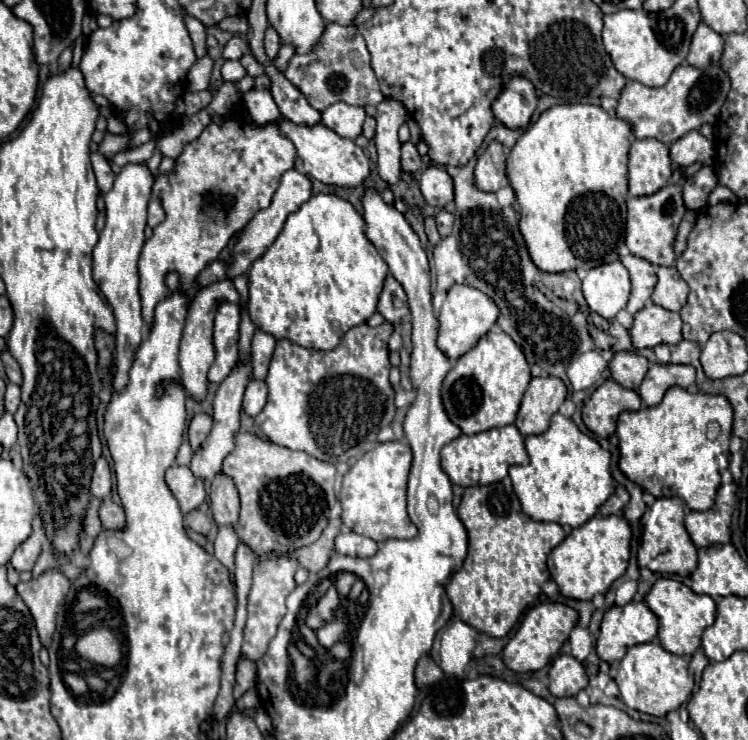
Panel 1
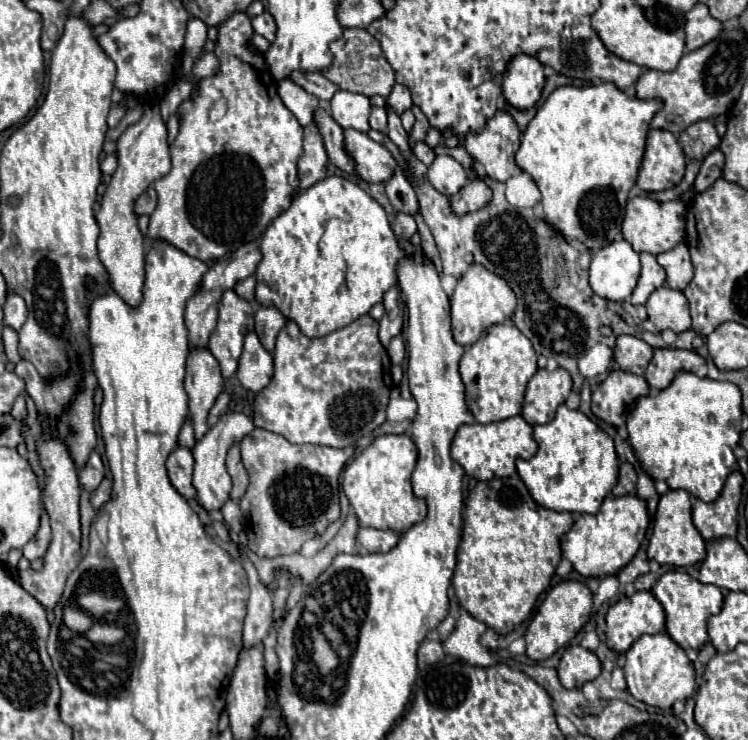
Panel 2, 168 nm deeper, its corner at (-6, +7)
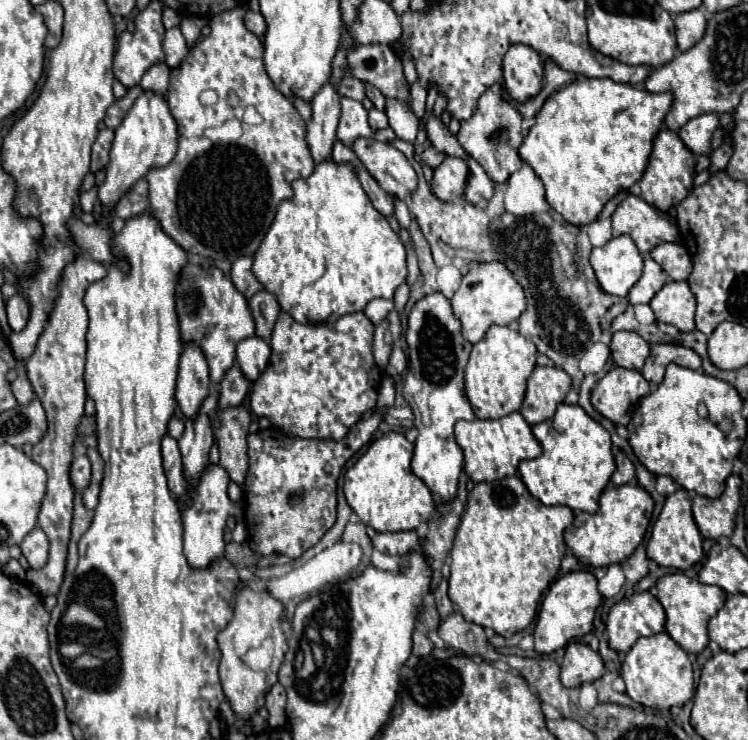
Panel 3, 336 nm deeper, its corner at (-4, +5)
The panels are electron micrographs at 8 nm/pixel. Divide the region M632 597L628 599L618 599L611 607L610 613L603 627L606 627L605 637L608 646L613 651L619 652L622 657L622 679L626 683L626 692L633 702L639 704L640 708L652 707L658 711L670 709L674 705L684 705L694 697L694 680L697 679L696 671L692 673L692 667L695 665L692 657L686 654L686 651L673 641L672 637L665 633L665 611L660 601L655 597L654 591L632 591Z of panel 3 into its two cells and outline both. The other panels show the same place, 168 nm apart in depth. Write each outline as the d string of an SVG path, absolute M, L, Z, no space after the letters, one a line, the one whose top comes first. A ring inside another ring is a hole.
M632 591L631 594L632 597L628 597L628 599L621 600L621 597L618 599L611 607L606 622L603 624L608 631L608 634L605 633L608 646L622 655L626 654L640 637L651 637L651 635L665 632L664 607L655 597L654 591Z
M662 632L651 637L640 637L630 650L622 657L622 679L626 683L626 692L633 702L639 704L640 708L652 707L658 711L670 709L674 705L684 705L694 697L694 680L697 679L696 671L692 673L695 665L692 657L673 641L668 633Z

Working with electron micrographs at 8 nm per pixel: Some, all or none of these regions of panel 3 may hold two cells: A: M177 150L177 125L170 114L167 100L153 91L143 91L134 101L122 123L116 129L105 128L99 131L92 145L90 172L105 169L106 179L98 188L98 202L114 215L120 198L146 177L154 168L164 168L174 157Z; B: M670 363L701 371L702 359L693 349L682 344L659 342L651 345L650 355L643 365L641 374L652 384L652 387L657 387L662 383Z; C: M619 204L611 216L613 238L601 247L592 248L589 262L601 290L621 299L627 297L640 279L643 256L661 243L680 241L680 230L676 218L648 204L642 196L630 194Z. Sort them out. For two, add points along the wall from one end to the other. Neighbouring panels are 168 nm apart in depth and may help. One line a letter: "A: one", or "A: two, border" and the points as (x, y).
A: two, border (115, 130), (109, 149), (105, 168)
B: one
C: two, border (613, 237), (626, 234), (643, 255)

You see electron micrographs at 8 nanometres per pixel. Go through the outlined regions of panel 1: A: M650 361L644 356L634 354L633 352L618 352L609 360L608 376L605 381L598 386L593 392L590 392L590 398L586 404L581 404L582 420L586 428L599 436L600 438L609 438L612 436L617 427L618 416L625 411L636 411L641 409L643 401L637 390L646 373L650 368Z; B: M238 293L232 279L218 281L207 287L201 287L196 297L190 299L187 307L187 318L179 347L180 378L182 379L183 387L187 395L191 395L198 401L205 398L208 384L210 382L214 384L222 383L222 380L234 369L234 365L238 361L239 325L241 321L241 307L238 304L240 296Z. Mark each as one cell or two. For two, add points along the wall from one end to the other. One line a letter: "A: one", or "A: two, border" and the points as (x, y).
A: two, border (608, 377), (627, 389), (633, 389), (636, 392)
B: two, border (237, 303), (224, 301), (215, 310), (212, 324), (215, 358), (207, 369), (209, 382)

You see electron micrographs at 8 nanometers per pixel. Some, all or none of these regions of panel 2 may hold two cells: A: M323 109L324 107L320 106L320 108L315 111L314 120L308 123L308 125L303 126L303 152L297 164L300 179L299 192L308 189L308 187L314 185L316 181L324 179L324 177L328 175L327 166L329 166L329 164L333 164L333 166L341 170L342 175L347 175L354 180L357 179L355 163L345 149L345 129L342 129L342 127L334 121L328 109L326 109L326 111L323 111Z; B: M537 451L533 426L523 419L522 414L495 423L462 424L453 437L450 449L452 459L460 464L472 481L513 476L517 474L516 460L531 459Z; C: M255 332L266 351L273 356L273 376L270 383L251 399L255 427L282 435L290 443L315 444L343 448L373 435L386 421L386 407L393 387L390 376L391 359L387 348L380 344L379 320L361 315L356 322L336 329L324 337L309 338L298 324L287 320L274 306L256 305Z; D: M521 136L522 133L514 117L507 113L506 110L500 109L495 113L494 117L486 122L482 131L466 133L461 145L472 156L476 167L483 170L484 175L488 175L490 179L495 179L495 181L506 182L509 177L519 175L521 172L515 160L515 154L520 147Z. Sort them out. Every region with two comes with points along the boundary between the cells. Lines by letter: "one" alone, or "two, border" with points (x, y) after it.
A: two, border (314, 119), (322, 137), (329, 163)
B: one
C: two, border (286, 319), (275, 338), (273, 352)
D: one

